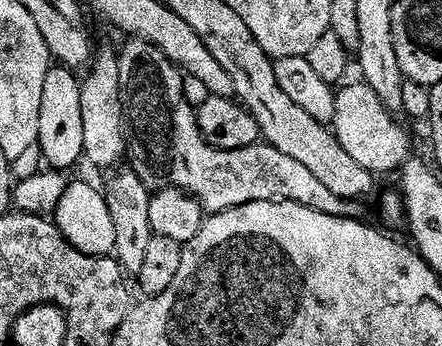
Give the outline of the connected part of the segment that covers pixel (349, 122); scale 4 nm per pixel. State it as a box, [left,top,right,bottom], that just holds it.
[332,83,410,175]

